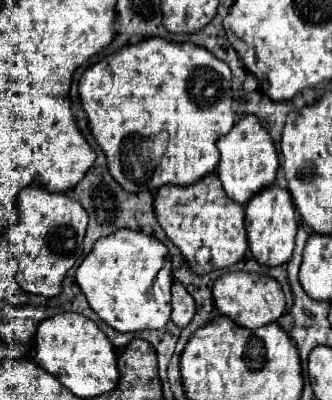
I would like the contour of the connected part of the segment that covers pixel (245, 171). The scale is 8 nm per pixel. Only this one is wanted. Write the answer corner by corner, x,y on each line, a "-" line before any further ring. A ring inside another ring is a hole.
243,116
229,134
219,138
217,148
221,152
217,176
221,178
223,188
231,200
247,204
247,200
251,200
261,188
265,190
267,186
275,184
275,174
279,168
277,150
271,142
271,136
255,116

